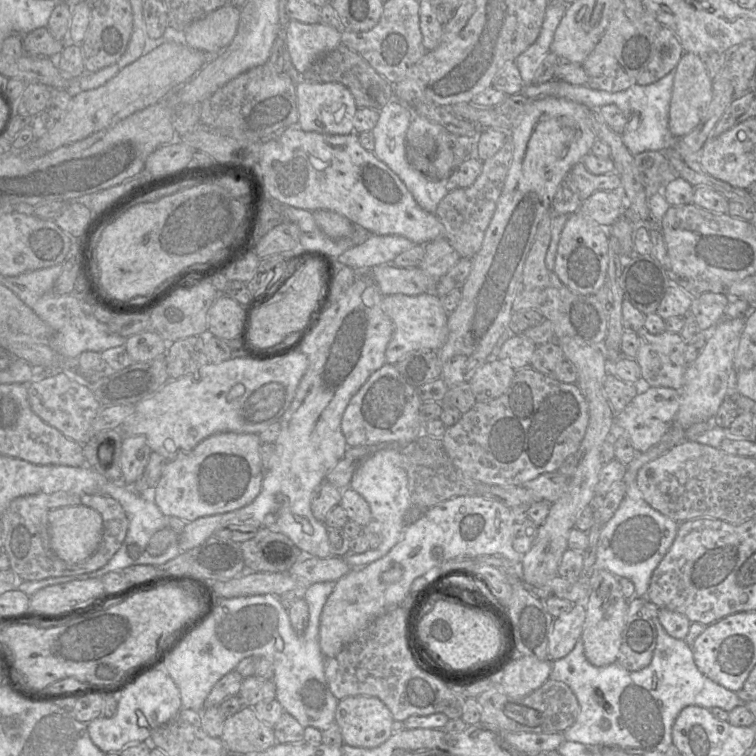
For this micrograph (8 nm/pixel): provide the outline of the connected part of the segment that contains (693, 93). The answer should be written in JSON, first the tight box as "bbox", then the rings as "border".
{"bbox":[669,52,712,138],"border":[[[685,52],[675,68],[669,111],[669,130],[676,138],[690,133],[703,119],[712,100],[712,82],[701,57]]]}

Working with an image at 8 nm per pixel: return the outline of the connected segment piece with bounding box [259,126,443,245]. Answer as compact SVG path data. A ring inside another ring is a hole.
M289 126L261 145L259 165L265 199L275 199L298 209L328 210L349 219L356 228L375 235L399 235L416 245L425 245L443 236L443 225L435 213L423 210L415 201L399 176L373 152L364 149L358 134L329 135L307 132L298 126Z

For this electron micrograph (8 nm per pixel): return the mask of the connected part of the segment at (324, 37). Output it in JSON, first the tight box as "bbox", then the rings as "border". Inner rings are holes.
{"bbox":[287,20,342,74],"border":[[[290,20],[287,25],[287,47],[291,61],[303,74],[322,55],[342,43],[341,31],[323,23],[305,24]]]}

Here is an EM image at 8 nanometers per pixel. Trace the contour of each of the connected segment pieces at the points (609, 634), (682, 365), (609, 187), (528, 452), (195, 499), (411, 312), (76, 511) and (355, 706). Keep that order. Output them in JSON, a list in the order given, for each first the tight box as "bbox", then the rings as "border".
[{"bbox":[580,570,629,667],"border":[[[594,570],[589,576],[589,594],[584,602],[586,619],[580,639],[583,641],[585,657],[596,667],[615,663],[620,650],[629,600],[624,597],[618,578],[621,577],[607,570]]]},{"bbox":[635,327,688,391],"border":[[[644,327],[636,333],[639,348],[635,359],[641,369],[640,385],[647,383],[651,387],[667,387],[680,391],[684,383],[684,373],[688,366],[685,361],[687,342],[679,333],[664,331],[661,334],[653,335]]]},{"bbox":[551,162,621,215],"border":[[[578,162],[558,186],[551,211],[553,215],[571,215],[596,191],[621,192],[620,176],[615,171],[602,175],[592,174],[583,162]]]},{"bbox":[443,366,589,486],"border":[[[531,366],[515,370],[509,387],[498,398],[475,402],[459,420],[446,427],[443,446],[453,463],[464,475],[489,485],[521,486],[541,474],[559,469],[564,460],[575,454],[585,435],[589,421],[586,399],[576,383],[564,383]]]},{"bbox":[150,432,265,522],"border":[[[223,432],[213,434],[202,440],[190,452],[181,453],[174,460],[167,461],[166,465],[163,468],[161,478],[159,479],[155,488],[151,491],[150,499],[158,506],[164,516],[177,517],[184,520],[185,522],[192,522],[200,517],[211,516],[240,509],[253,502],[261,491],[262,481],[265,474],[260,457],[261,444],[262,442],[259,438],[259,434],[256,433]]]},{"bbox":[381,292,448,364],"border":[[[434,292],[419,295],[385,295],[381,303],[382,310],[391,319],[394,330],[385,351],[386,363],[395,364],[411,351],[437,351],[448,337],[448,314],[441,298]]]},{"bbox":[48,506,103,564],"border":[[[66,506],[48,513],[50,545],[67,564],[87,560],[97,549],[103,534],[101,514],[87,506]]]},{"bbox":[335,695,394,748],"border":[[[357,695],[339,700],[335,723],[345,744],[358,748],[375,748],[393,734],[394,718],[377,697]]]}]

